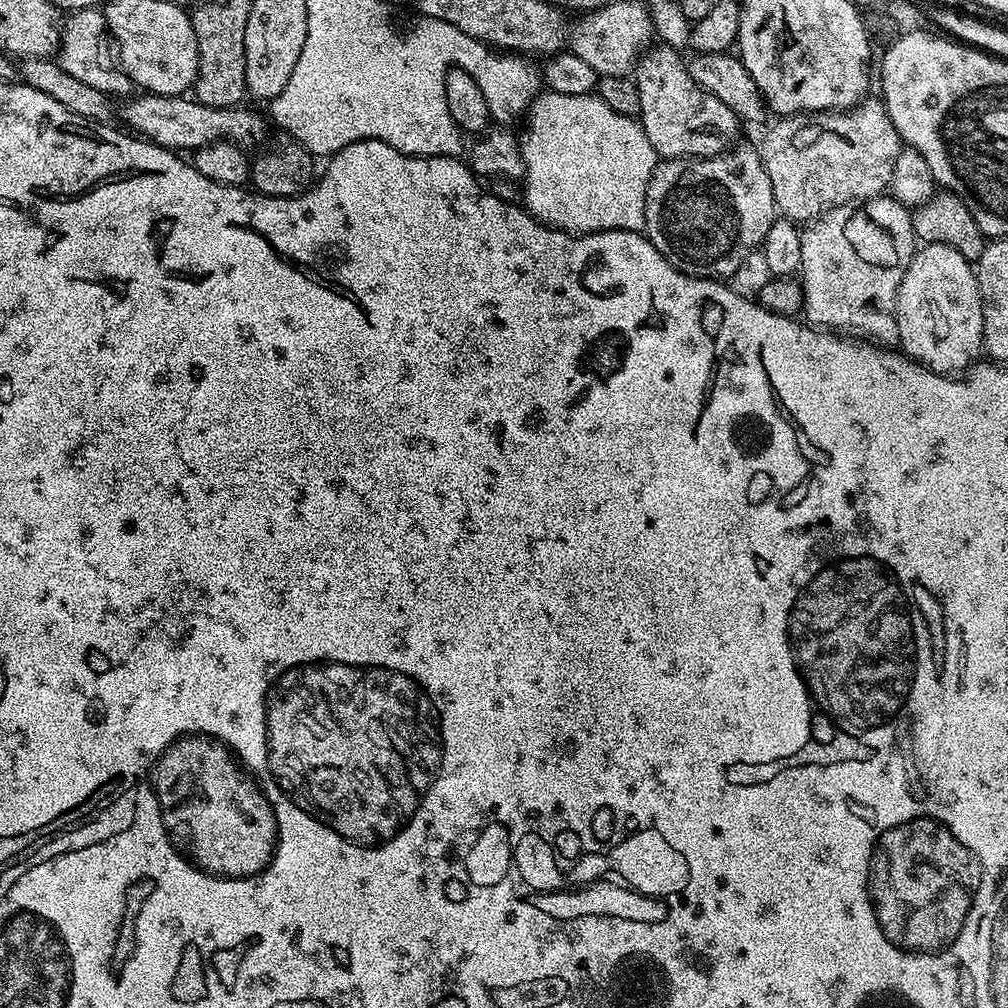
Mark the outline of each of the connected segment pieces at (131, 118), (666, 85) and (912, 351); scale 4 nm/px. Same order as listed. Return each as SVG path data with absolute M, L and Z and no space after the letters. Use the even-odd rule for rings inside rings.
M133 94L121 104L124 105L121 108L119 105L118 116L129 124L127 127L137 137L150 140L163 148L171 148L177 154L188 154L197 148L206 148L219 140L231 140L233 144L238 144L245 150L252 150L255 144L260 144L264 140L263 118L258 113L244 108L245 106L211 108L187 95L151 94Z
M652 46L645 51L634 69L634 81L641 102L638 119L654 146L657 157L683 161L683 156L703 158L719 156L737 143L736 131L742 128L741 121L726 106L718 102L714 94L702 90L694 78L690 78L688 66L677 49L667 46Z
M945 243L921 245L912 256L895 298L896 335L901 351L932 372L954 374L967 369L983 349L984 319L981 292L973 263Z

